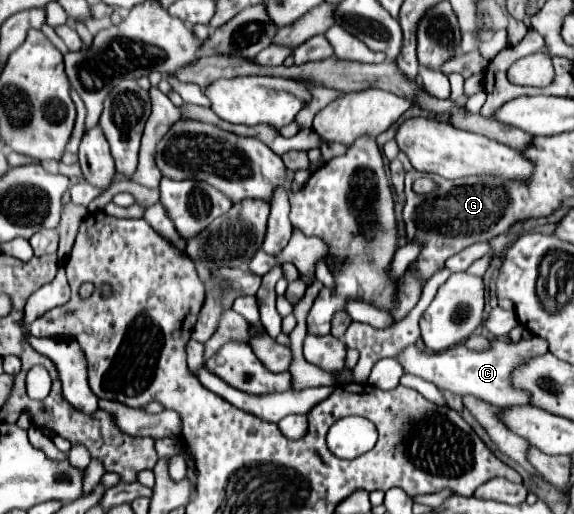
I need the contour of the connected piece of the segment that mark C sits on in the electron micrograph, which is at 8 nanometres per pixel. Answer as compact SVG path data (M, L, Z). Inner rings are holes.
M533 336L529 342L523 344L511 344L503 338L493 340L491 350L487 352L464 352L464 345L459 344L441 354L431 354L431 352L419 352L415 346L405 348L397 360L401 362L403 370L407 374L425 378L439 386L439 390L449 390L459 396L475 396L481 398L493 406L525 406L531 402L531 394L527 390L515 388L511 382L513 370L521 366L525 360L543 356L547 352L547 342L543 338Z

